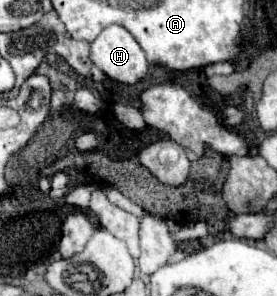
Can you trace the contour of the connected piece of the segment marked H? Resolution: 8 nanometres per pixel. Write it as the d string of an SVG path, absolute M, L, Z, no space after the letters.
M110 25L92 41L92 63L110 79L132 85L148 73L148 63L138 41L122 27Z

